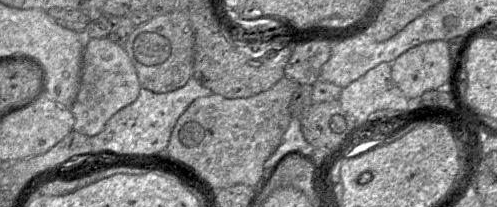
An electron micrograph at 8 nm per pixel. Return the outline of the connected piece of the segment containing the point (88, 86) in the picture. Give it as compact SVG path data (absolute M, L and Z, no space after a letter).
M108 37L86 39L79 91L70 107L74 117L73 130L89 137L97 135L115 113L137 99L140 89L135 67L123 46Z

